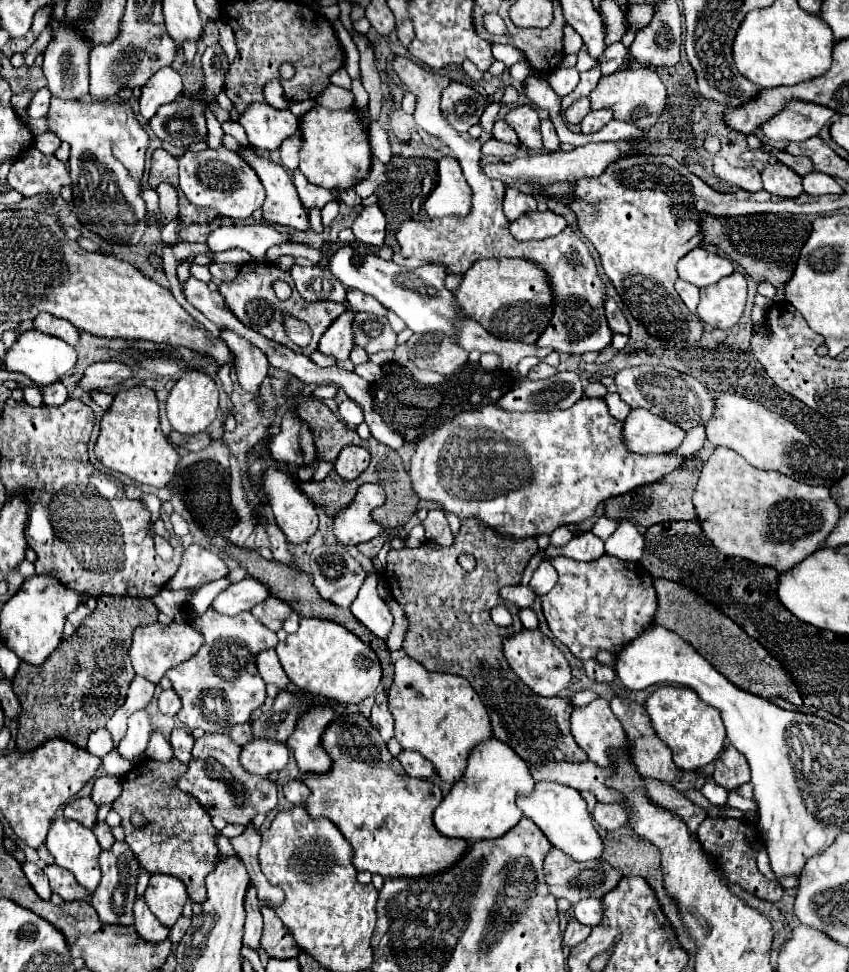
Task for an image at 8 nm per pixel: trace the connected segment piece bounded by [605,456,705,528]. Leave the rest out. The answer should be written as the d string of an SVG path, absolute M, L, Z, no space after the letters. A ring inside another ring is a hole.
M689 456L685 460L685 466L681 466L679 470L671 472L669 476L647 484L647 486L639 486L627 494L609 498L605 502L605 516L611 520L629 520L639 528L649 528L653 524L661 524L661 522L671 522L671 520L697 520L697 512L695 506L691 502L691 492L695 490L697 484L697 474L703 468L703 460L697 456Z

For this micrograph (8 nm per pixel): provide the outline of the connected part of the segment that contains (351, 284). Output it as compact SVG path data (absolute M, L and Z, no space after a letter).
M351 246L339 248L327 262L329 272L347 288L357 288L375 296L385 308L393 310L413 332L443 332L453 338L453 320L463 318L453 300L453 292L443 286L445 272L435 266L421 266L415 270L397 266L395 262L387 262L375 254L365 254L361 262L357 262L357 254Z

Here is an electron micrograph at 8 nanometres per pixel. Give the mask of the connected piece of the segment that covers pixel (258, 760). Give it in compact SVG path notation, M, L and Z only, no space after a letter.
M251 740L243 746L239 762L249 774L267 776L285 768L289 760L289 748L281 742L269 740Z

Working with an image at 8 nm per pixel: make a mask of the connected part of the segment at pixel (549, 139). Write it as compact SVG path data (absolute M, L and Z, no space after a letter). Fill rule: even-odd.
M551 118L547 120L541 120L541 134L543 134L543 146L551 152L559 150L559 140L557 140L557 132L555 132L555 126L551 122Z

